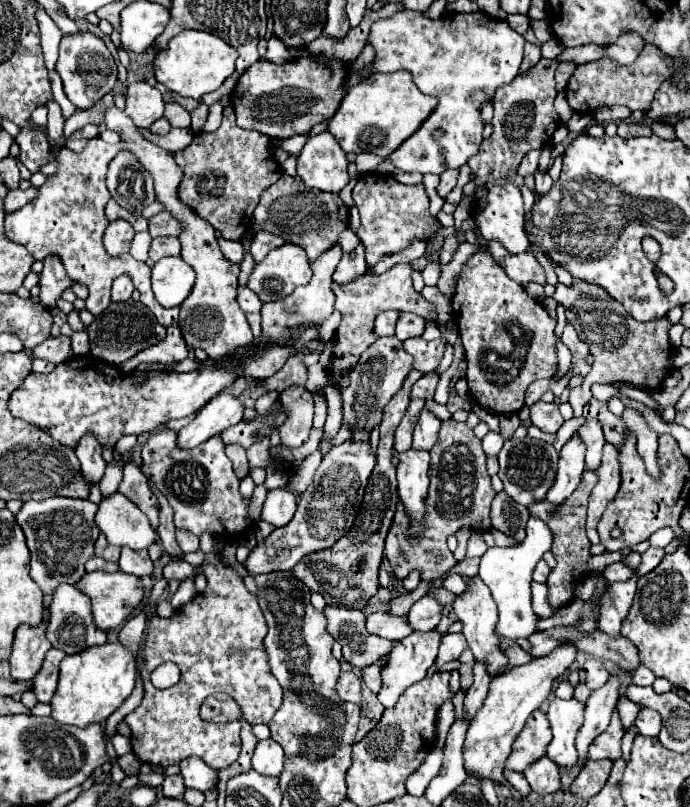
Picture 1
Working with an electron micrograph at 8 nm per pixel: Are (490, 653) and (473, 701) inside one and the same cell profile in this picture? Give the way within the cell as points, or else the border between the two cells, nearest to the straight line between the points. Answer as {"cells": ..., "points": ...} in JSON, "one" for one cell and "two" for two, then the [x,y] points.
{"cells":"two","points":[[476,661],[483,661],[483,663],[487,665],[487,673],[490,673],[490,676],[492,678]]}

